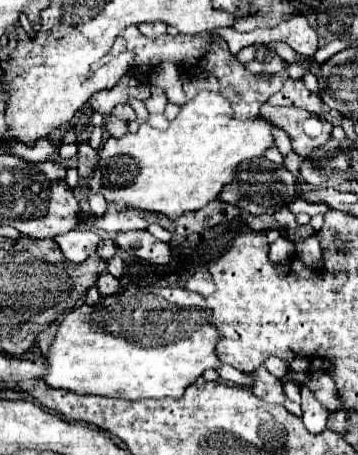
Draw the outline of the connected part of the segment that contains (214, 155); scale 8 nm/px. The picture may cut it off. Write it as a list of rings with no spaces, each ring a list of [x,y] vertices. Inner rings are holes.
[[[199,92],[193,100],[181,106],[179,116],[169,124],[167,130],[151,128],[141,124],[137,134],[125,134],[121,140],[109,138],[99,150],[99,164],[89,180],[93,192],[101,192],[107,202],[117,202],[119,208],[133,206],[137,210],[151,210],[169,216],[171,220],[189,210],[199,210],[207,202],[215,200],[225,184],[235,176],[237,164],[245,160],[263,158],[267,148],[275,144],[273,122],[257,116],[249,120],[237,120],[233,116],[231,104],[221,96],[221,92]]]

